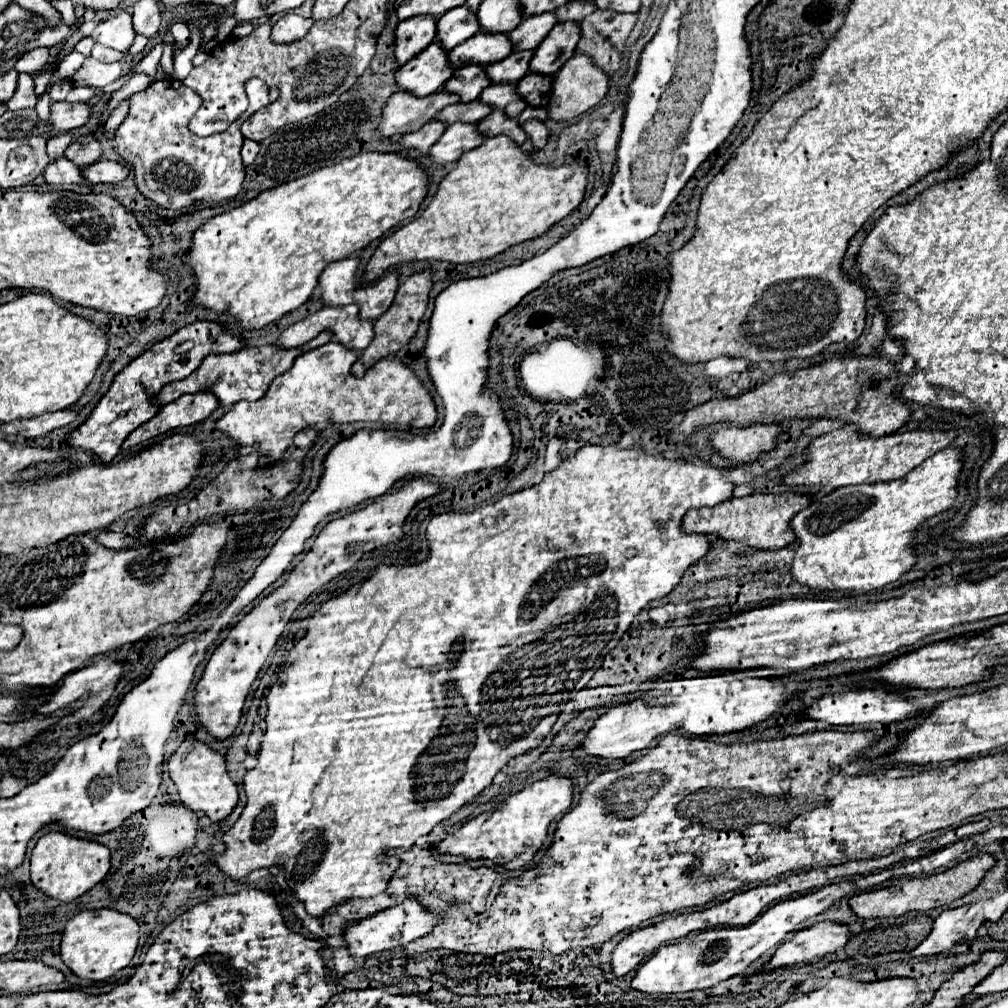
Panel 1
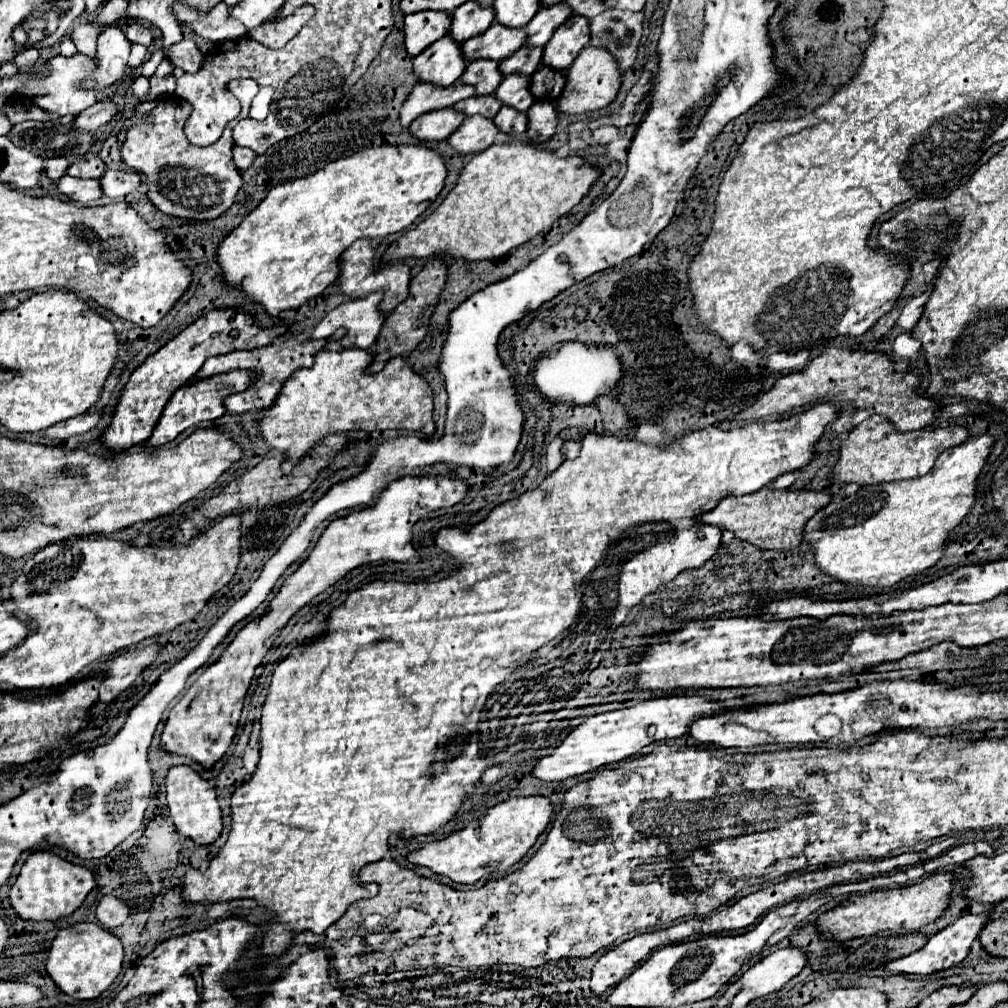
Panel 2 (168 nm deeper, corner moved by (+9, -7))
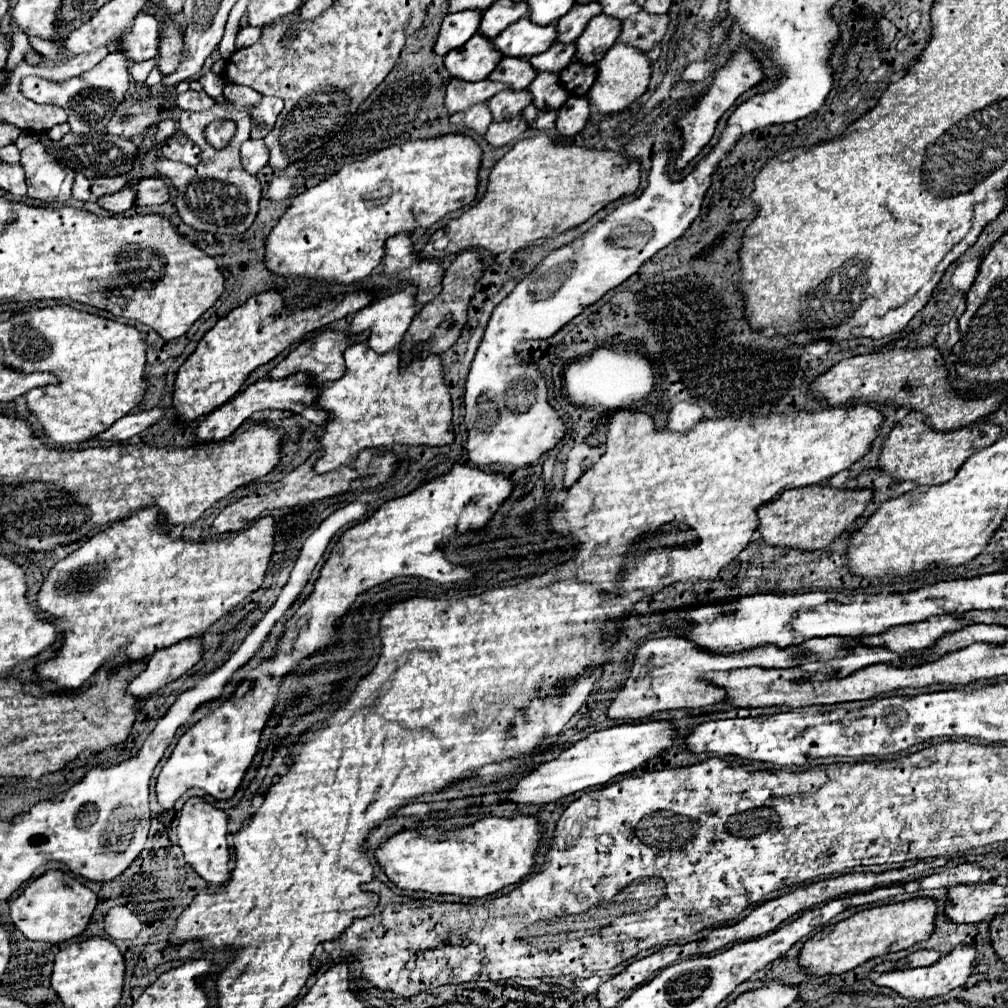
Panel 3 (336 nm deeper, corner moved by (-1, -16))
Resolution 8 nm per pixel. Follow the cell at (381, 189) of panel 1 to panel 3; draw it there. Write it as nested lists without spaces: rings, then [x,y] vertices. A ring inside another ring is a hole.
[[[446,134],[428,140],[384,148],[366,160],[352,162],[322,184],[296,196],[264,244],[264,266],[278,276],[308,278],[310,282],[354,284],[366,278],[384,256],[384,240],[400,232],[430,228],[440,218],[470,204],[476,196],[480,148],[468,136]]]

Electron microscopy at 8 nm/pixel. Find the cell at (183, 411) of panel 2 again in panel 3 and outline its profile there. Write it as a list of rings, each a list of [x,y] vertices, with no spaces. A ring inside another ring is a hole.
[[[292,374],[288,378],[282,380],[258,380],[254,384],[250,384],[246,390],[238,392],[234,398],[230,398],[226,404],[222,404],[220,408],[216,408],[214,412],[206,414],[194,432],[194,438],[198,442],[214,442],[214,440],[224,440],[228,438],[246,418],[250,418],[252,412],[256,410],[266,410],[266,408],[276,408],[276,410],[290,410],[294,414],[304,416],[306,420],[314,422],[314,424],[324,424],[324,412],[320,412],[318,408],[312,408],[312,400],[316,400],[316,388],[308,388],[308,384],[304,384],[304,374]]]

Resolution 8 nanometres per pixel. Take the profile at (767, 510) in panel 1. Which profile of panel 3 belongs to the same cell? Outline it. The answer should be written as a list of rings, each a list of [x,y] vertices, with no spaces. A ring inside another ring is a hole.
[[[802,486],[786,490],[778,500],[758,508],[758,532],[768,546],[796,548],[804,552],[822,550],[852,526],[870,498],[872,490],[842,490],[830,486]]]

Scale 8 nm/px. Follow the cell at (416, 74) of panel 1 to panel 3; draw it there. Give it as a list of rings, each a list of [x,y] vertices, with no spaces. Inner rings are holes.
[[[474,34],[462,48],[456,48],[444,56],[444,66],[452,78],[478,82],[496,68],[500,58],[500,52],[492,48],[490,40]]]

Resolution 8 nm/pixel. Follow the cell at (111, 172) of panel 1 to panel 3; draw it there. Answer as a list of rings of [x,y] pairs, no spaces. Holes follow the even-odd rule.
[[[160,176],[154,178],[142,178],[136,184],[136,206],[154,206],[164,204],[168,200],[168,188],[166,182]]]

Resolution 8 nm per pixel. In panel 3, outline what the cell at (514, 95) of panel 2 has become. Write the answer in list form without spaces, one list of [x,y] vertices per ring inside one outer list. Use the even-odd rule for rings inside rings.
[[[550,72],[538,74],[526,90],[538,110],[558,110],[560,104],[564,104],[564,100],[568,98],[568,92],[564,92],[564,88],[556,84],[556,74]]]

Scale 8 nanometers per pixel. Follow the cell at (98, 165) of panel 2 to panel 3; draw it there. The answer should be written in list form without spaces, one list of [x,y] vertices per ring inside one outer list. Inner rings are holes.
[[[116,176],[116,178],[96,178],[96,180],[92,180],[90,194],[92,194],[92,198],[98,198],[98,196],[104,196],[104,194],[120,192],[126,186],[128,186],[128,182],[126,182],[124,176]]]

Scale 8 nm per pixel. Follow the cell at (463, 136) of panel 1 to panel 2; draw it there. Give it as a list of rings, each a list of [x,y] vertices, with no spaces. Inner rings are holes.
[[[476,115],[476,117],[466,117],[462,127],[458,127],[448,137],[448,141],[460,153],[478,153],[494,143],[498,131],[500,129],[494,125],[494,119]]]

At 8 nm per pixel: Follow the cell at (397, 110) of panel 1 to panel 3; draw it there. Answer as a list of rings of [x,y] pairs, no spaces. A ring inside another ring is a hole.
[[[450,80],[446,84],[446,96],[444,96],[444,108],[448,114],[456,114],[462,110],[468,110],[474,104],[482,104],[488,100],[488,96],[494,96],[496,92],[508,88],[508,84],[500,82],[460,82],[460,80]]]

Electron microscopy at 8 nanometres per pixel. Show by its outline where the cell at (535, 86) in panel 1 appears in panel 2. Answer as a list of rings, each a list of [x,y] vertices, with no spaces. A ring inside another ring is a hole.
[[[544,65],[532,75],[532,87],[530,89],[538,101],[544,101],[544,99],[556,101],[562,95],[564,85],[566,85],[564,71],[558,71],[558,69]]]

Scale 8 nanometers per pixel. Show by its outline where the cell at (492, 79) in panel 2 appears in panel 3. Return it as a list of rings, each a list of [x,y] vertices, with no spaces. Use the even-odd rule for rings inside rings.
[[[508,56],[502,58],[498,62],[498,66],[494,68],[492,76],[488,76],[488,80],[504,82],[512,90],[524,90],[534,78],[536,78],[536,72],[528,64],[528,60],[516,60],[516,58],[508,58]]]

